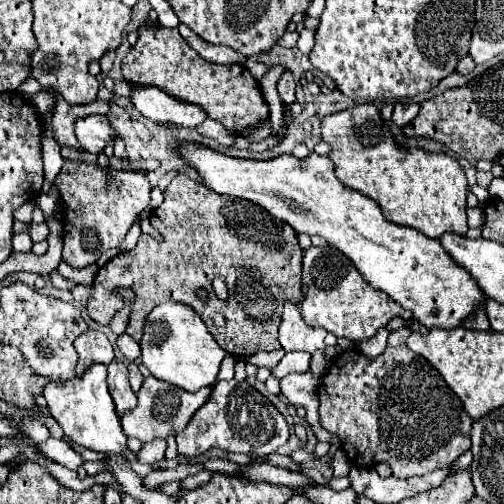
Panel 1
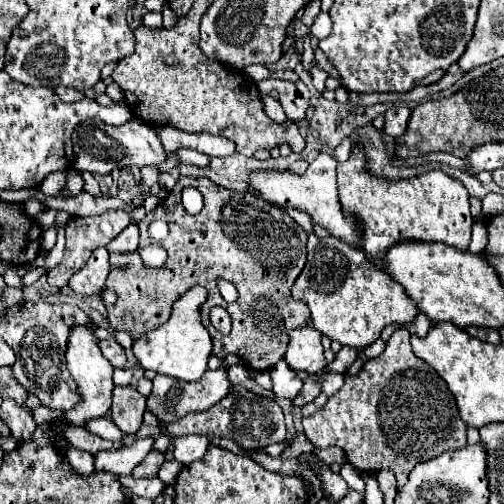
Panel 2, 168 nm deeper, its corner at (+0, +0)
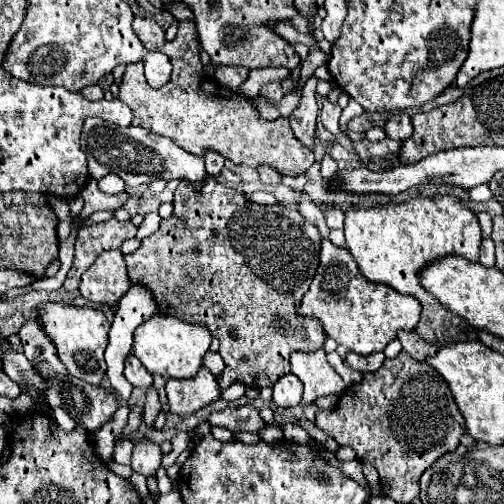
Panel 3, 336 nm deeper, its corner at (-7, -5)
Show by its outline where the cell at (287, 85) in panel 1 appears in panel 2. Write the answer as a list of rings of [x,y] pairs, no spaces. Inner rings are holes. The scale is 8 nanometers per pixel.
[[[267,78],[257,82],[257,88],[263,92],[271,92],[273,88],[281,92],[279,102],[291,122],[299,122],[305,118],[305,112],[309,108],[309,90],[303,82],[287,82],[287,80],[275,80]]]

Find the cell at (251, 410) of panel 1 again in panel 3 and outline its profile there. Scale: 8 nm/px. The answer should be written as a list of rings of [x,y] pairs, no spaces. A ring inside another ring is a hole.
[[[240,405],[240,407],[228,407],[224,411],[208,415],[206,423],[210,427],[224,427],[232,433],[260,433],[266,427],[266,421],[260,417],[260,411],[252,405]]]

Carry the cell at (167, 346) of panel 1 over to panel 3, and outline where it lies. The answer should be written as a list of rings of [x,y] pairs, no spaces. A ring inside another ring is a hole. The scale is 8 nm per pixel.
[[[152,315],[134,331],[132,353],[142,361],[142,365],[152,375],[174,377],[174,379],[192,379],[202,367],[202,359],[212,343],[212,335],[204,325],[184,323],[166,315]]]

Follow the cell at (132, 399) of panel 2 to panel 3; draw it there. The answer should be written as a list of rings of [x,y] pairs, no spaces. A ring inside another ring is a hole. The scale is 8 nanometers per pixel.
[[[136,437],[134,443],[136,443],[136,447],[134,447],[134,455],[132,455],[132,469],[142,473],[144,477],[156,473],[160,467],[160,461],[162,461],[160,447],[156,443],[152,443],[148,437]]]

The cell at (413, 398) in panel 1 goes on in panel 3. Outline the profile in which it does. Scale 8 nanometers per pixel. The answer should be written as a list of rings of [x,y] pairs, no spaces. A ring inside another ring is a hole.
[[[400,351],[394,359],[386,359],[378,371],[366,373],[360,383],[346,387],[332,411],[316,413],[316,427],[334,437],[338,445],[352,447],[360,463],[374,465],[380,479],[390,487],[388,497],[398,503],[412,503],[412,499],[418,497],[420,475],[444,453],[456,449],[460,437],[466,433],[466,421],[454,403],[448,383],[436,369],[412,359],[406,351]]]

